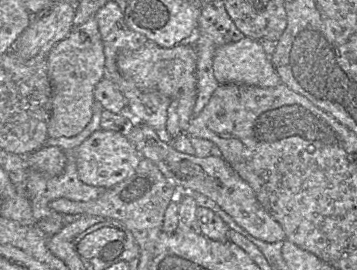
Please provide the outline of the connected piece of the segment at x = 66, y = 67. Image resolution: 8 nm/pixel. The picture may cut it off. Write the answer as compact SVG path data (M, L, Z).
M95 16L79 25L47 54L48 76L52 89L52 111L48 137L73 137L89 124L93 115L94 90L105 77L105 54Z

